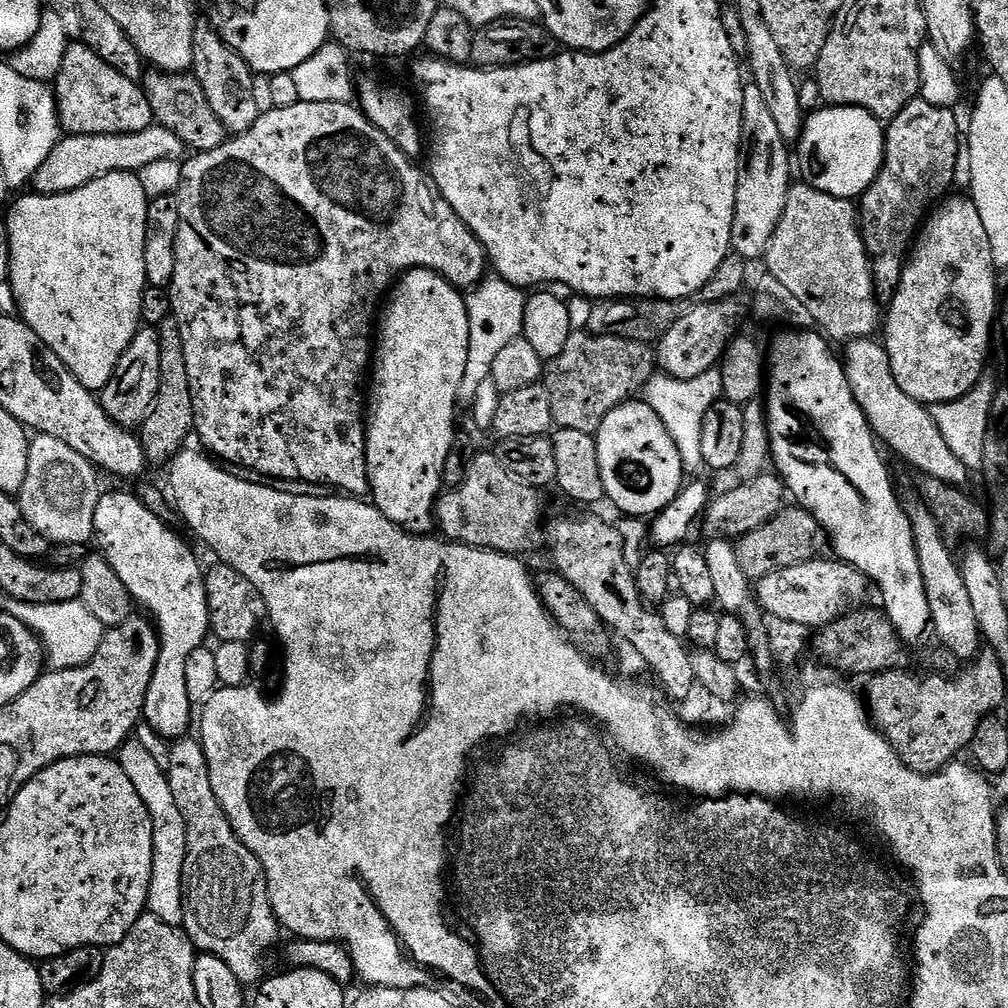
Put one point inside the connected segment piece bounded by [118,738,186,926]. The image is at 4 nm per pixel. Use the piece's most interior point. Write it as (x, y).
(166, 891)

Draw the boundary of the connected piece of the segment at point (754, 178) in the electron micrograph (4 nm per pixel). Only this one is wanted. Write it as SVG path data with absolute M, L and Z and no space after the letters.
M749 83L744 90L744 101L742 102L742 122L744 123L744 140L752 149L747 149L746 163L743 165L738 190L736 191L736 209L734 210L734 226L732 227L732 248L735 255L744 257L745 261L759 261L764 251L770 246L770 240L774 238L774 232L778 230L778 224L782 218L782 212L786 210L786 198L788 191L794 183L794 160L788 157L789 141L782 138L778 126L774 123L774 117L762 98L762 90L758 86Z

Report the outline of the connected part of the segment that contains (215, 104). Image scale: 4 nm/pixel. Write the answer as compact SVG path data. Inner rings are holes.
M197 19L194 34L194 62L191 71L196 81L202 86L202 94L206 94L206 102L210 102L210 110L222 122L229 134L239 134L250 130L254 122L258 122L262 105L256 101L256 84L252 67L216 33L209 21Z

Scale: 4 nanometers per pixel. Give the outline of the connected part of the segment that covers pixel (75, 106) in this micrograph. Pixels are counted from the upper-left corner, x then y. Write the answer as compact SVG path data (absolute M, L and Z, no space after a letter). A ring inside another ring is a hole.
M69 43L65 58L62 60L60 73L54 81L56 93L56 113L60 115L60 127L65 133L73 136L105 136L106 134L134 134L138 130L153 127L154 121L150 102L146 98L143 87L137 81L126 78L114 70L114 66L106 66L94 50L85 44Z

